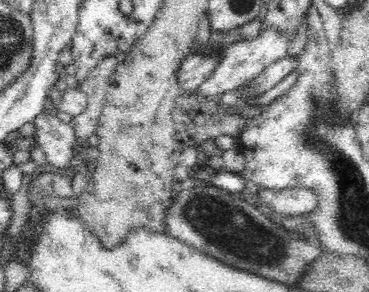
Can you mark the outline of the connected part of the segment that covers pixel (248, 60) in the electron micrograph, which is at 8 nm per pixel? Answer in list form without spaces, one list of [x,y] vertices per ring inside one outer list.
[[[266,29],[250,40],[237,41],[227,45],[219,65],[198,90],[191,92],[206,99],[232,92],[250,83],[258,74],[266,70],[276,60],[287,56],[286,51],[292,42],[292,37],[284,37],[278,29]]]

